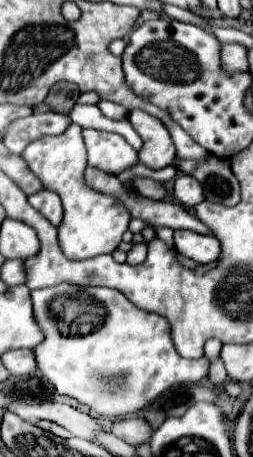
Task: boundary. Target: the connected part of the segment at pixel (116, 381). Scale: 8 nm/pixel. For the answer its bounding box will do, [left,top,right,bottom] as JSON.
[32,283,208,419]

